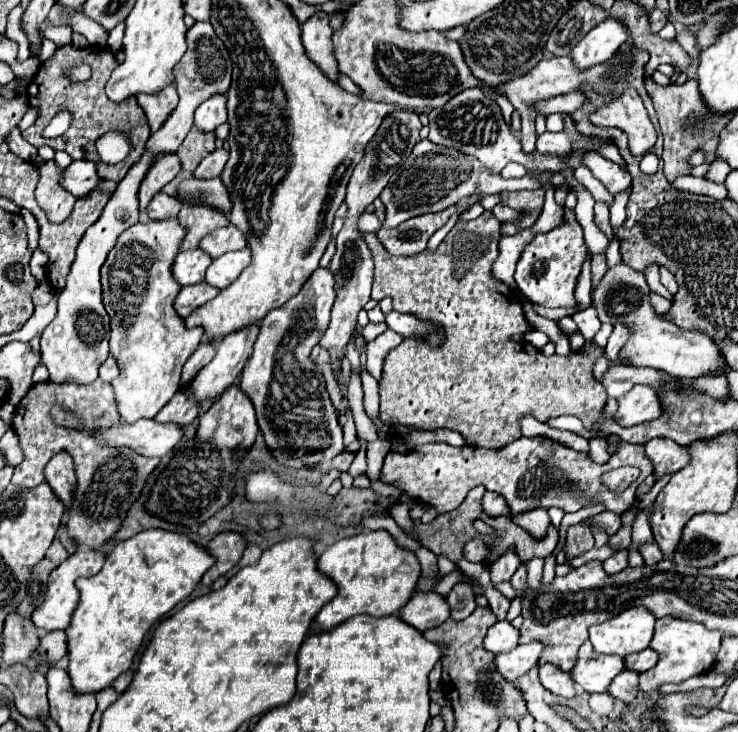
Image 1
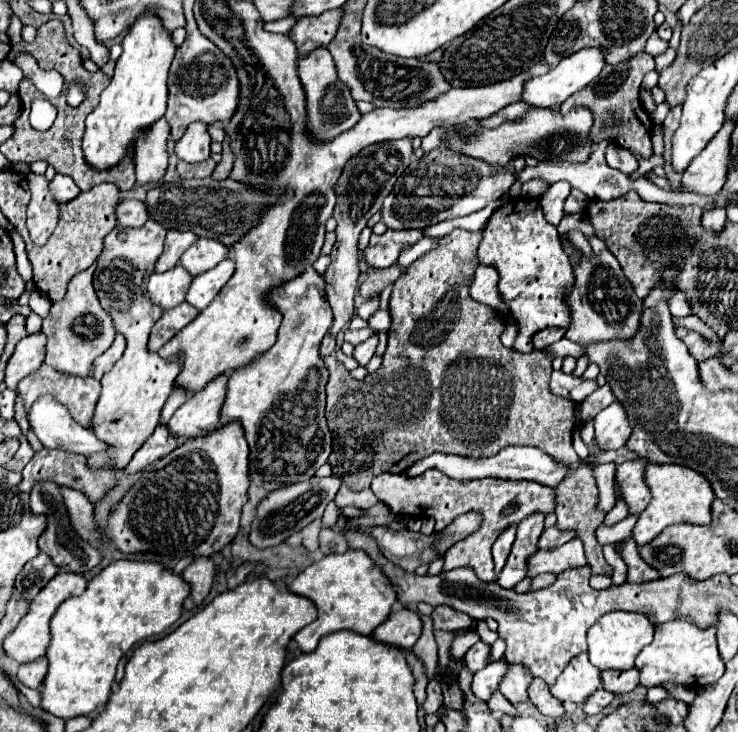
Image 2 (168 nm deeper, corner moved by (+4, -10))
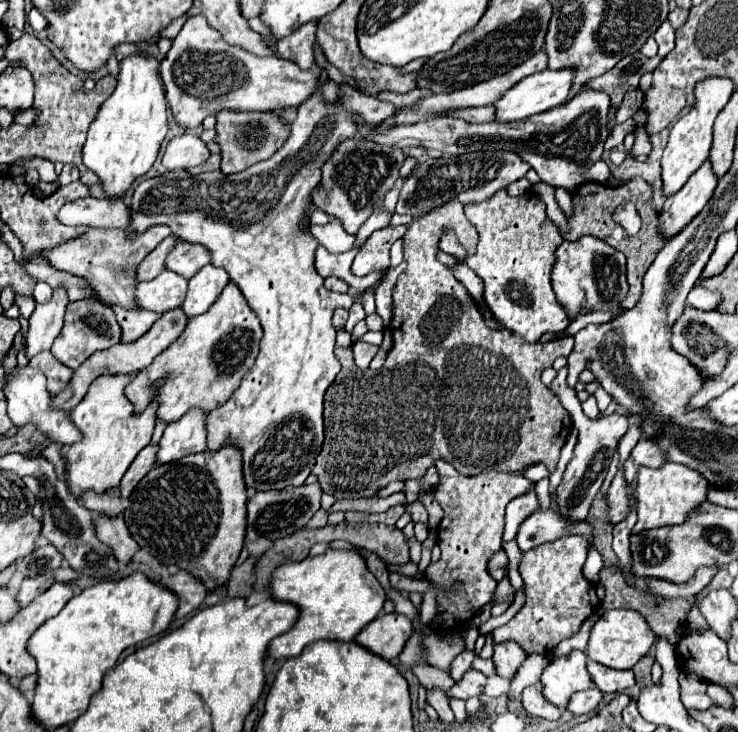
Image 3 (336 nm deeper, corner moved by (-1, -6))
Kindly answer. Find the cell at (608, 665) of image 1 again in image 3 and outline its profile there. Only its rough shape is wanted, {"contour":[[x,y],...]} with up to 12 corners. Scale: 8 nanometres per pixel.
{"contour":[[571,650],[541,674],[547,702],[565,710],[569,696],[593,688],[587,656]]}

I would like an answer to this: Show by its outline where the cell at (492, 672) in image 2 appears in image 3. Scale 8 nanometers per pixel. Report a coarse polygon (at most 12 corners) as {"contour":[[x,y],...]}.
{"contour":[[477,670],[465,672],[445,696],[467,700],[485,688],[485,676]]}

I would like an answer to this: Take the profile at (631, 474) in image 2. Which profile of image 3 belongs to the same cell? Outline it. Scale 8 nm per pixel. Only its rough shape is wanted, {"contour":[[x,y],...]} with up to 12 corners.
{"contour":[[619,470],[607,490],[607,522],[627,516],[633,488]]}

